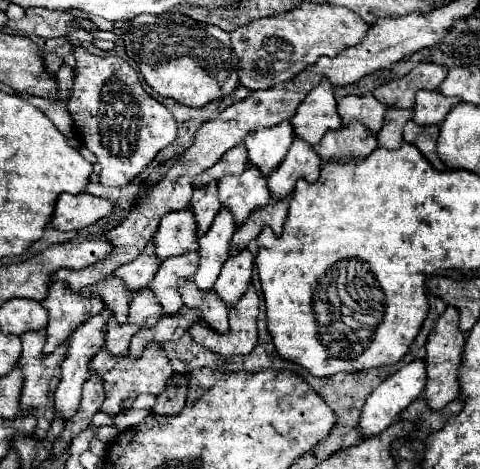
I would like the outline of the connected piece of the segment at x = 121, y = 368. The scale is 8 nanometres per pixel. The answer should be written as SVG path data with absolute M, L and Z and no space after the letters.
M151 343L151 347L145 349L141 359L129 359L129 357L113 357L109 355L109 351L101 349L89 363L89 371L95 373L101 381L103 381L103 389L105 389L105 401L101 411L115 415L121 409L129 409L133 405L133 401L137 399L137 395L141 393L153 393L159 395L165 389L165 383L171 379L173 369L169 365L169 359L165 357L165 351L157 345Z

